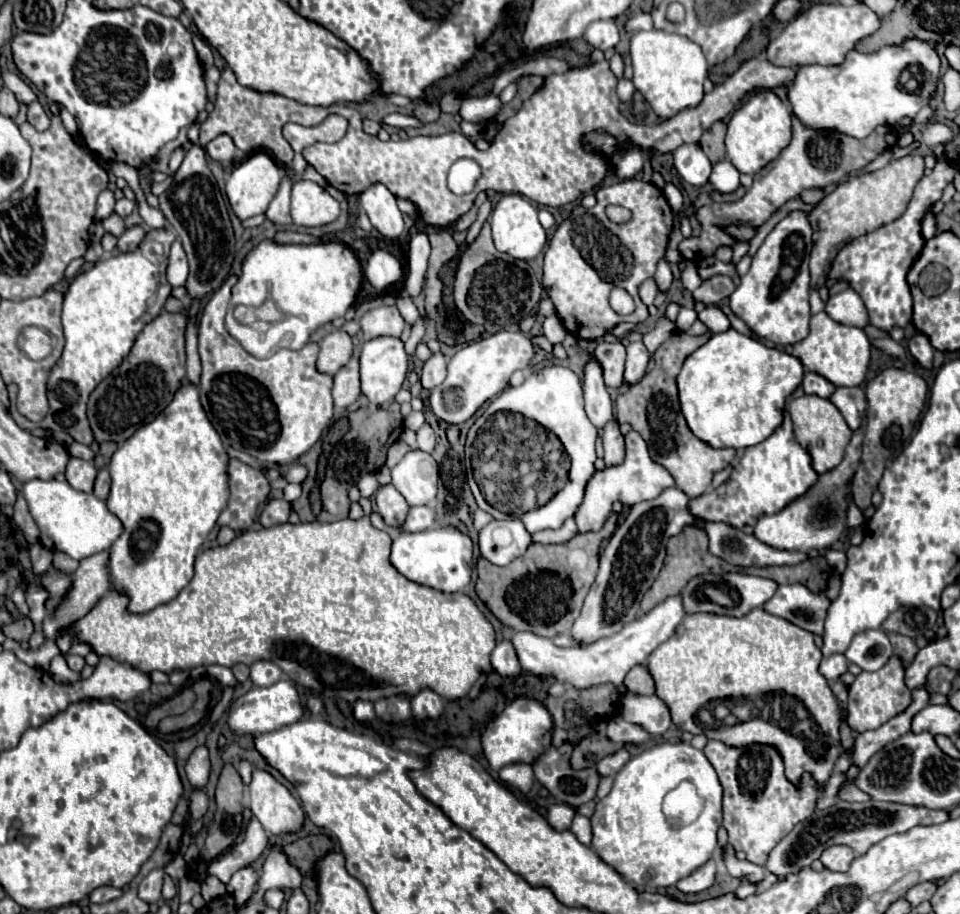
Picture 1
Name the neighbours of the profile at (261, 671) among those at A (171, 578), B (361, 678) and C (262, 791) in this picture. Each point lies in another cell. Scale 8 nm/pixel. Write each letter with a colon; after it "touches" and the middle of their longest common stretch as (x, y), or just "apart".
A: apart
B: touches (271, 662)
C: apart

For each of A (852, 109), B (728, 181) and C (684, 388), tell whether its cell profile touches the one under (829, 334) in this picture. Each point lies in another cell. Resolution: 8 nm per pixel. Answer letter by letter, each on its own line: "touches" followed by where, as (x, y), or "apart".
A: apart
B: apart
C: touches (799, 360)

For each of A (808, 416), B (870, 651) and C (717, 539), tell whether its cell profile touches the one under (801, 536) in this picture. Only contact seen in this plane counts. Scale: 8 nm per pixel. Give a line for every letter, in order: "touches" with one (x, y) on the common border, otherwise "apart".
A: touches (841, 459)
B: apart
C: touches (777, 548)

